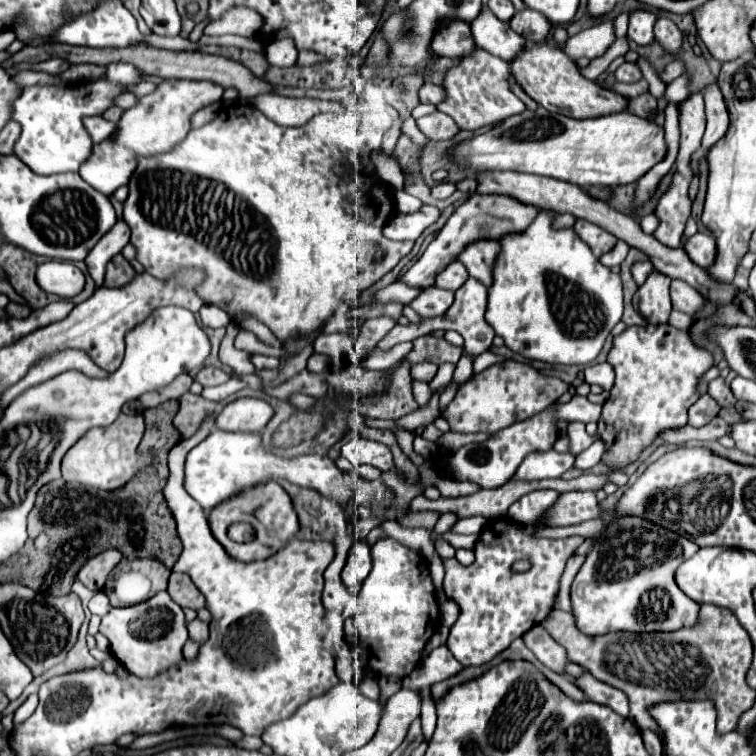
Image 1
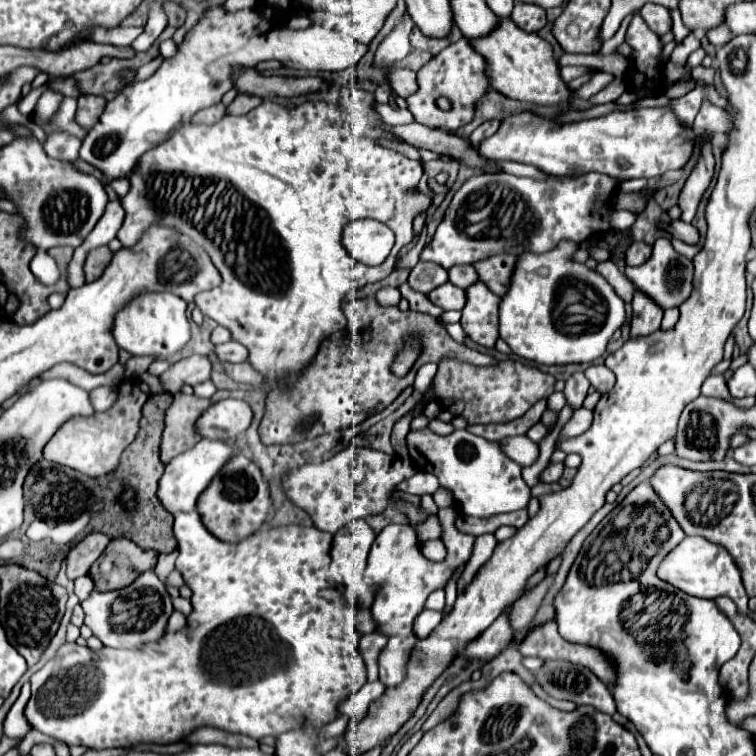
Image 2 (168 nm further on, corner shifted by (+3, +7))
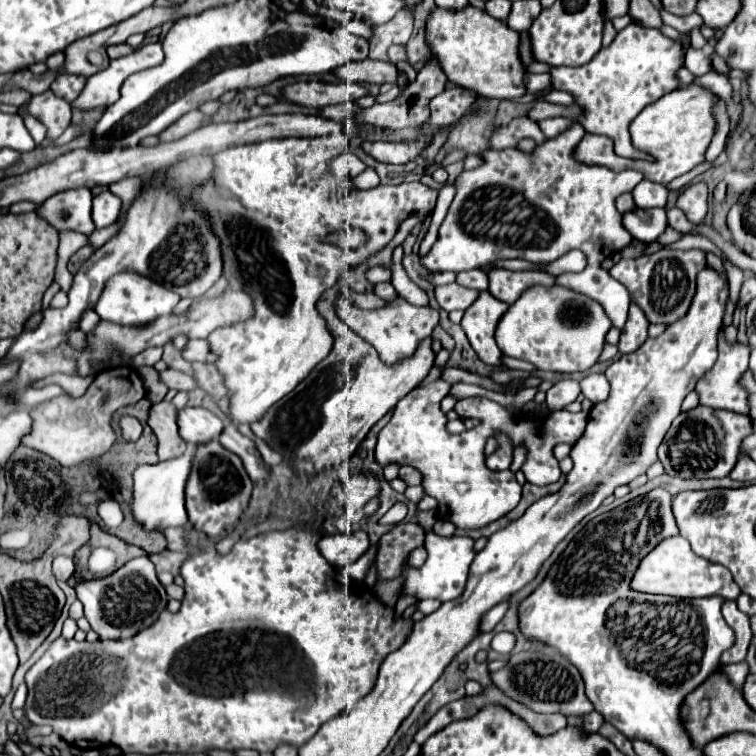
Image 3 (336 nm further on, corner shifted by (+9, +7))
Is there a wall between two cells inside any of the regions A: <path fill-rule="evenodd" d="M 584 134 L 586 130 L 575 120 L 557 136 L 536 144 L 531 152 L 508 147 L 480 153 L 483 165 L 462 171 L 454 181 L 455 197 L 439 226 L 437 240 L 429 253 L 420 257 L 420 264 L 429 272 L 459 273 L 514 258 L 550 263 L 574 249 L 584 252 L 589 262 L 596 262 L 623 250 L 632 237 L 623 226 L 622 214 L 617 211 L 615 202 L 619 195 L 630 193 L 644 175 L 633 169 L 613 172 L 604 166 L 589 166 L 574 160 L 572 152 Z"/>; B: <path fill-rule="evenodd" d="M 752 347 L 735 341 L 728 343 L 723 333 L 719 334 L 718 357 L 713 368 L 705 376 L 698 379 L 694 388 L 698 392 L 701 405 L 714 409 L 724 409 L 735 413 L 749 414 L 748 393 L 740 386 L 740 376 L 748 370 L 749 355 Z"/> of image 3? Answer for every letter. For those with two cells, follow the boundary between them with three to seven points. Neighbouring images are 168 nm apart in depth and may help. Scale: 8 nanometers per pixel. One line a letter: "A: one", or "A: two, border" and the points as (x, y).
A: one
B: one

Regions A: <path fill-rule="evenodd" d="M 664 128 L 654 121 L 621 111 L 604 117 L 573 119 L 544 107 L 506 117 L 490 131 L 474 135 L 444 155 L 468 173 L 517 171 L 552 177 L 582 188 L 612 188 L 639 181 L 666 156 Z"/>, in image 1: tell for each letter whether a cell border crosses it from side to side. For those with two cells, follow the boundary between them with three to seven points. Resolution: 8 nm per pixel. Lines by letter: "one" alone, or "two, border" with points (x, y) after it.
A: one

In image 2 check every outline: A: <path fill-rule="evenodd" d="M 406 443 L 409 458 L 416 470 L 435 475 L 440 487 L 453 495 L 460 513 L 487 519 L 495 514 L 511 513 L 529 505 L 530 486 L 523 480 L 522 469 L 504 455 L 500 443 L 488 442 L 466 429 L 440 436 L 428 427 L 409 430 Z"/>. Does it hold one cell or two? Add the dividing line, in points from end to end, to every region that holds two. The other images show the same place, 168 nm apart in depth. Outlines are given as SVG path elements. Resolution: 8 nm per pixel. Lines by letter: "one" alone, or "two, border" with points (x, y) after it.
A: one

